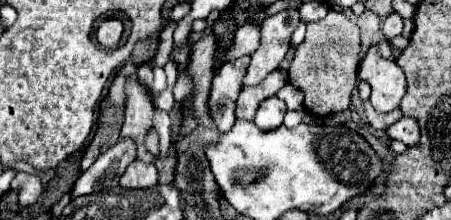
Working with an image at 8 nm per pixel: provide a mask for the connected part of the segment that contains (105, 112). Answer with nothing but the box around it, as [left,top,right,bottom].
[81,63,135,171]

